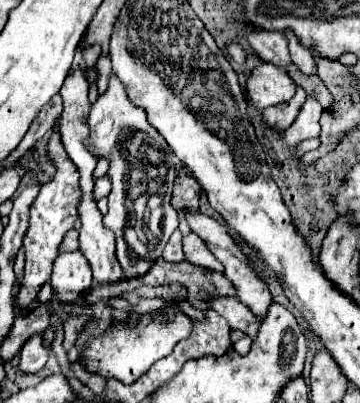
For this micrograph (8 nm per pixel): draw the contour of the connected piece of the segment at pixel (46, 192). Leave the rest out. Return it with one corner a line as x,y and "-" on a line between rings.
56,129
50,137
50,155
56,163
56,175
50,183
42,185
40,195
36,197
36,203
30,207
30,227
24,237
24,249
26,249
26,269
24,277
20,279
20,291
16,295
16,307
20,313
30,311
32,301
36,299
42,285
50,279
54,259
58,257
58,247
64,239
64,235
74,227
74,221
78,219
78,205
80,205
80,185
76,167
70,163
64,147
60,145
60,137
56,135

